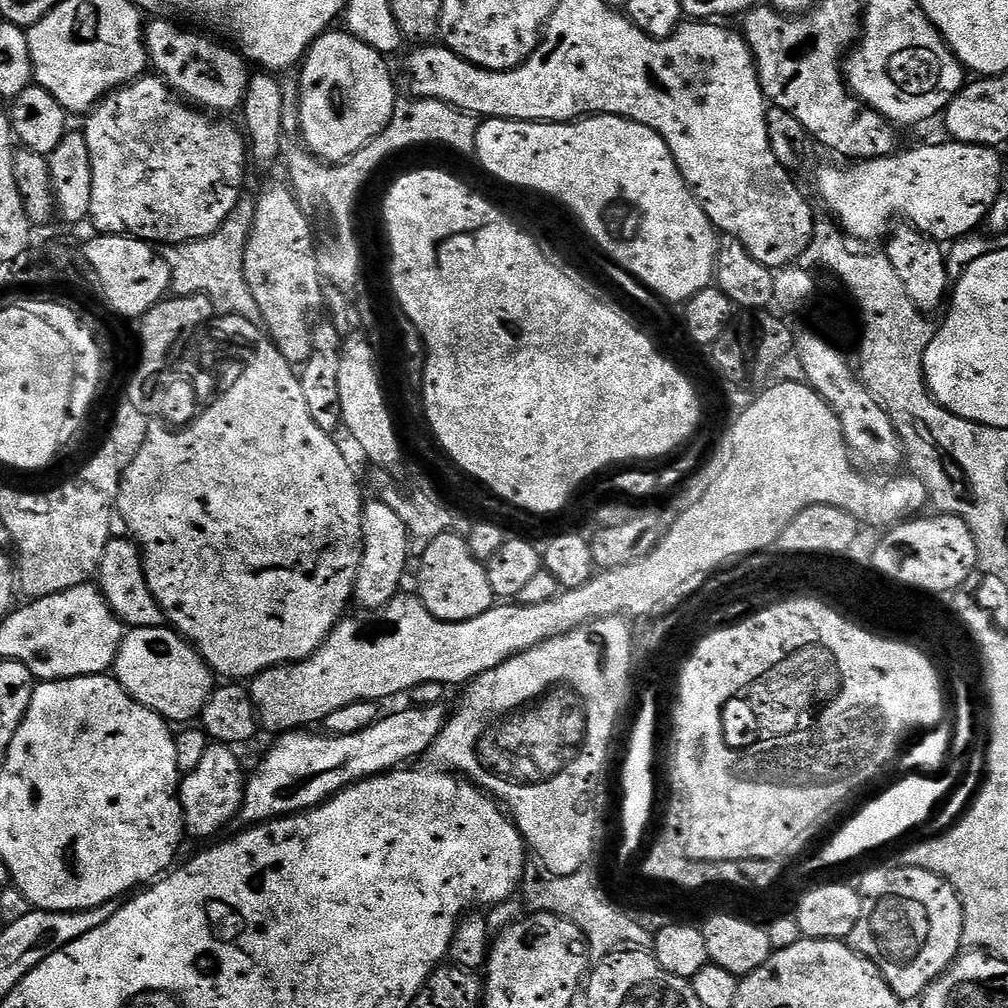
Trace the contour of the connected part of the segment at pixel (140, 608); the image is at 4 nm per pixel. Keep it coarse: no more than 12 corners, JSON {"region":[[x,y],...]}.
{"region":[[109,539],[95,583],[129,629],[163,628],[164,612],[133,541]]}

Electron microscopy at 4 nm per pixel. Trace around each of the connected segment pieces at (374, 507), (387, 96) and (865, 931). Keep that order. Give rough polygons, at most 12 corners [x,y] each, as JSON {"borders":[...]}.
{"borders":[[[382,498],[362,514],[352,599],[376,614],[401,595],[410,537]],[[346,30],[302,61],[300,132],[339,164],[390,122],[383,55]],[[872,868],[850,943],[899,1000],[961,955],[958,894],[921,868]]]}

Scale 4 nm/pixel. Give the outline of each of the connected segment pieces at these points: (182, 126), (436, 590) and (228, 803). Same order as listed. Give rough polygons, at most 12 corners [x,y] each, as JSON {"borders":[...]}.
{"borders":[[[145,74],[82,125],[90,224],[218,231],[250,148]],[[465,537],[427,541],[418,595],[437,620],[494,607],[487,567]],[[213,743],[180,781],[184,831],[211,841],[244,802],[246,772]]]}

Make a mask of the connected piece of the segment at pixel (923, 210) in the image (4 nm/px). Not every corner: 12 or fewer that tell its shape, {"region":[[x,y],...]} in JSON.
{"region":[[924,144],[816,188],[843,235],[899,216],[937,242],[975,233],[1006,184],[1001,153]]}

